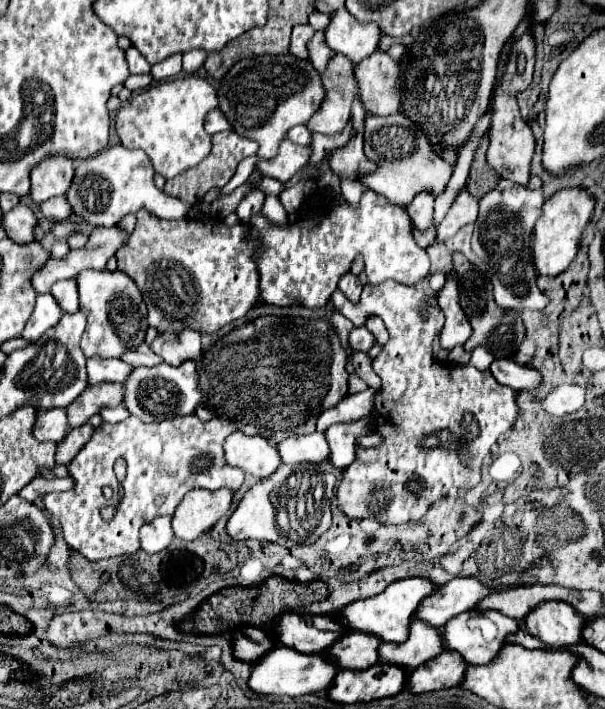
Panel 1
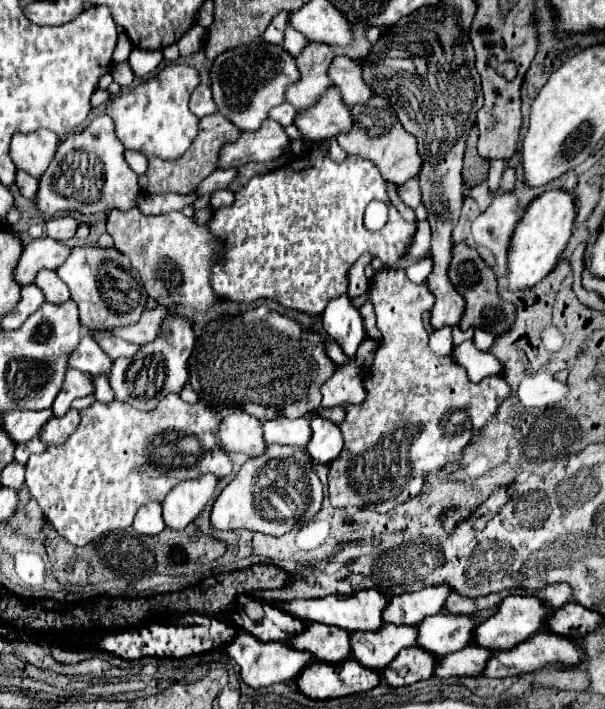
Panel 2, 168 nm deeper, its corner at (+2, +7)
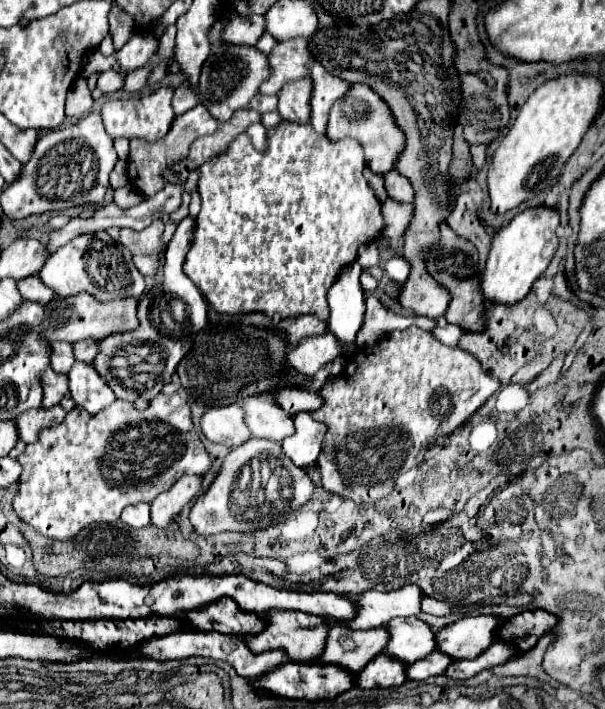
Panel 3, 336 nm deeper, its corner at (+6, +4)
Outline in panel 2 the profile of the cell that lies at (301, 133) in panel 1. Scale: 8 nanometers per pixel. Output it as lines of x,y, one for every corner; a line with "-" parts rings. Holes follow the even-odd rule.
281,103
281,105
277,105
277,107
273,107
273,109
269,111
269,117
275,119
277,123
281,123
283,127
287,127
287,125
293,123
295,113
297,113
297,111
295,111
295,107
291,107
291,103

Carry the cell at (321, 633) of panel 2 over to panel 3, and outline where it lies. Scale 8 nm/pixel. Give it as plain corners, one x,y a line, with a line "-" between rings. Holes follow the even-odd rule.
275,610
267,618
269,626
257,634
257,636
247,636
245,642
249,644
251,650
263,652
263,650
285,650
289,660
293,662
315,662
321,658
325,644
327,644
327,628
329,622
319,616
309,616
303,612
281,612

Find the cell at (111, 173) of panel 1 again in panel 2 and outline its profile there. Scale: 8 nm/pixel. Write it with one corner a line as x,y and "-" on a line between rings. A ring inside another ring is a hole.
95,117
81,133
69,133
59,141
53,161
39,177
39,189
33,205
49,217
59,211
79,211
85,215
95,215
101,211
111,211
115,207
123,207
125,211
135,207
139,183
137,175
127,165
123,151
123,143
115,139
111,117

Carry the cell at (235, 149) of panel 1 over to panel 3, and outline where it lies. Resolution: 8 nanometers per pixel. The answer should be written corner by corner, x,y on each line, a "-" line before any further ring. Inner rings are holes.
199,104
193,110
189,110
187,114
181,114
175,118
165,140
159,140
159,142
131,140
131,152
129,152
129,160
127,160
129,182
145,196
149,196
149,198
155,196
167,184
163,178
165,168
171,168
175,162
183,162
187,158
187,150
189,150
191,142
195,142
195,138
199,138
203,134
213,134
217,130
217,126
219,126
219,122
215,122
211,118
211,114
207,112
207,108
203,104

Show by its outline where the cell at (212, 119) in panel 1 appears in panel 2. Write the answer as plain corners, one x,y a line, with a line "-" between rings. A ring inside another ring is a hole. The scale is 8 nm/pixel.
199,85
193,93
191,93
191,99
189,99
189,109
191,113
195,115
211,115
217,111
215,103
213,103
213,97
211,97
211,89
207,85

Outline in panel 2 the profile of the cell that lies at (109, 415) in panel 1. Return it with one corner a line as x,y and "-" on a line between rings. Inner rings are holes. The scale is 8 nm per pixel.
91,375
91,383
93,383
95,401
99,401
99,403
113,401
113,389
109,385
109,377
107,375

